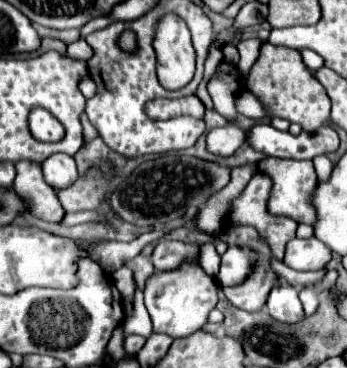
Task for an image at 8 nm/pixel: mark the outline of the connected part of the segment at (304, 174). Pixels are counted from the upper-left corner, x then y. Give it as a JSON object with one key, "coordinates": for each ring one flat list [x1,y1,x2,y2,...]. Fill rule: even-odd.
{"coordinates":[[268,156,258,162,258,172,264,172,266,176,272,178,268,212,272,212,276,216,290,216,300,222,310,222,310,218,312,218,312,224,314,224,316,212,312,208,312,216,310,216,310,196,306,192,306,190,316,188,316,182,318,182,312,160,284,160,284,158,270,158]]}

